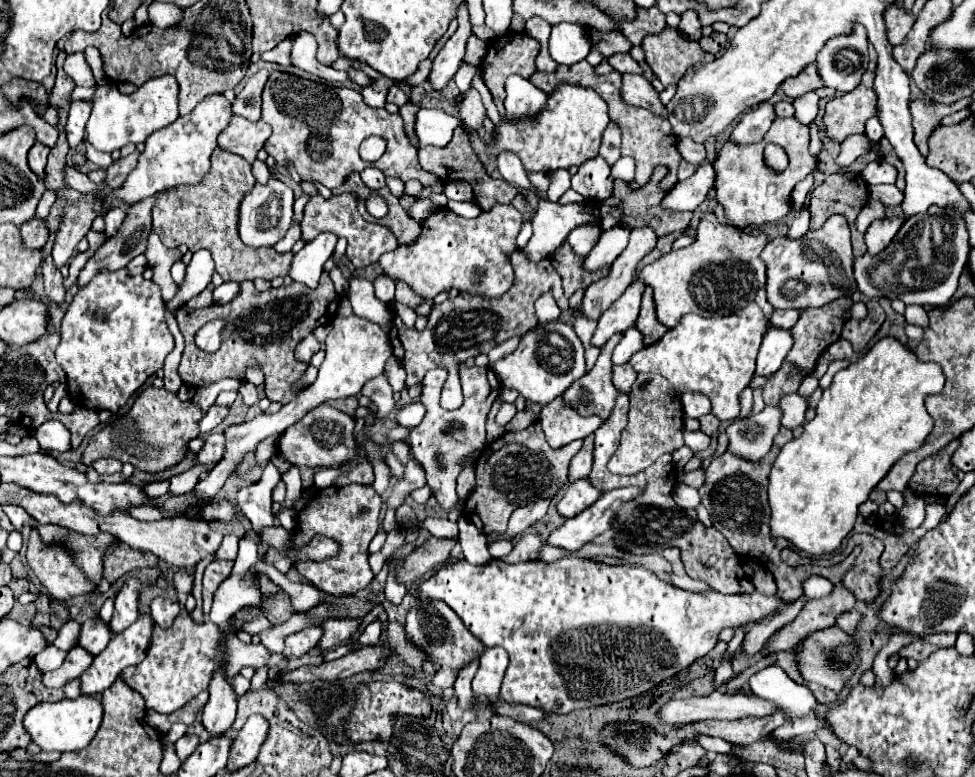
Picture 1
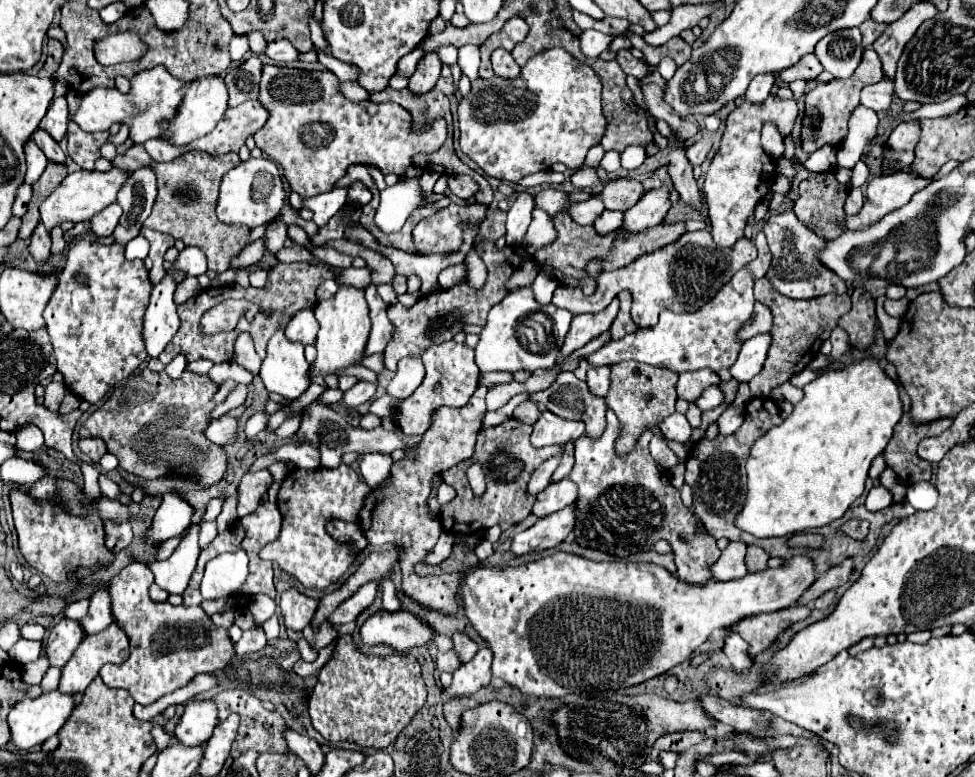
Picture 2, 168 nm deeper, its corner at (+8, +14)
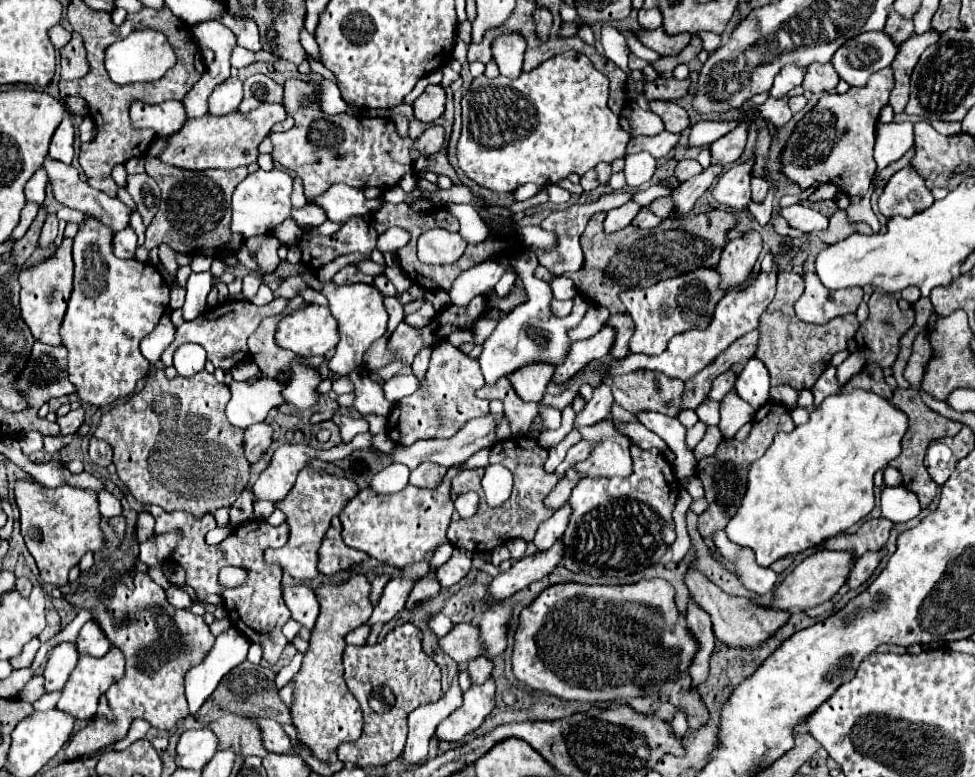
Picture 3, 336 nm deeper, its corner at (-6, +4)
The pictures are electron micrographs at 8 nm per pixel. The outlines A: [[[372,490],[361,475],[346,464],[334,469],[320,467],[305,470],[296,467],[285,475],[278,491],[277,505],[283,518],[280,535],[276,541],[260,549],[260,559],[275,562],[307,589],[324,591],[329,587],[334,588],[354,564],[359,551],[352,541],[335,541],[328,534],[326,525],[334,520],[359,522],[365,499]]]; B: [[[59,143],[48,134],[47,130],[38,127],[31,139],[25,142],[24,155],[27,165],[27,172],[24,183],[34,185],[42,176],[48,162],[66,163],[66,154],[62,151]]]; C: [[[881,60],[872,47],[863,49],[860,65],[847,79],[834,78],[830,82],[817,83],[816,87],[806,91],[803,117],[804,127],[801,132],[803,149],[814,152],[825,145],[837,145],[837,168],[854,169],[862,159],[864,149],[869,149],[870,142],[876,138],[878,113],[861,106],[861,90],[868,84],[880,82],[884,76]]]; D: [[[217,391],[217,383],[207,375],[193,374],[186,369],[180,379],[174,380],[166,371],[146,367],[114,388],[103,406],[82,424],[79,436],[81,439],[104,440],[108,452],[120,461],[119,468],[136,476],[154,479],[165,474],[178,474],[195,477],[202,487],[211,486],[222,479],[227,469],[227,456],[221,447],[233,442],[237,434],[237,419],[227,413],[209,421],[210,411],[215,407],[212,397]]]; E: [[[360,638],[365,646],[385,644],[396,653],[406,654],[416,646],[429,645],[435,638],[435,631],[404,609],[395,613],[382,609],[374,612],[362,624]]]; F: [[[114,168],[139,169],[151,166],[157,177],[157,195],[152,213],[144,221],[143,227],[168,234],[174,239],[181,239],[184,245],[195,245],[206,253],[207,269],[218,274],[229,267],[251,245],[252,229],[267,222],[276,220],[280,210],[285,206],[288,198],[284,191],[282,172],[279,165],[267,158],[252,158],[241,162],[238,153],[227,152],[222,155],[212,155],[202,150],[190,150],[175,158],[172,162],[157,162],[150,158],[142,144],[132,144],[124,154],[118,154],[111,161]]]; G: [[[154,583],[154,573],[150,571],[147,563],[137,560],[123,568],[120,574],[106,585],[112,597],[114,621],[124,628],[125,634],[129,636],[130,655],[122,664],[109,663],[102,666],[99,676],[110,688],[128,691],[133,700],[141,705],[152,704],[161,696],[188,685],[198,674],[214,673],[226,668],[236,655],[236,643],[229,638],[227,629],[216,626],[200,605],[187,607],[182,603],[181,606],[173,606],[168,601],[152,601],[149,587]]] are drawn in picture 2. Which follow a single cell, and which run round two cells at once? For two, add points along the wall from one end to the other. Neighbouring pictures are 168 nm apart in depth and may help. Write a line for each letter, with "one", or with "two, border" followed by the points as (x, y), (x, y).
A: one
B: two, border (31, 139), (34, 140), (35, 144), (49, 161)
C: two, border (860, 105), (851, 112), (847, 123), (848, 131), (838, 146)
D: two, border (209, 421), (205, 427), (204, 434), (211, 441), (221, 446)
E: one
F: two, border (241, 162), (221, 178), (215, 212), (225, 223), (243, 224), (251, 229)
G: one

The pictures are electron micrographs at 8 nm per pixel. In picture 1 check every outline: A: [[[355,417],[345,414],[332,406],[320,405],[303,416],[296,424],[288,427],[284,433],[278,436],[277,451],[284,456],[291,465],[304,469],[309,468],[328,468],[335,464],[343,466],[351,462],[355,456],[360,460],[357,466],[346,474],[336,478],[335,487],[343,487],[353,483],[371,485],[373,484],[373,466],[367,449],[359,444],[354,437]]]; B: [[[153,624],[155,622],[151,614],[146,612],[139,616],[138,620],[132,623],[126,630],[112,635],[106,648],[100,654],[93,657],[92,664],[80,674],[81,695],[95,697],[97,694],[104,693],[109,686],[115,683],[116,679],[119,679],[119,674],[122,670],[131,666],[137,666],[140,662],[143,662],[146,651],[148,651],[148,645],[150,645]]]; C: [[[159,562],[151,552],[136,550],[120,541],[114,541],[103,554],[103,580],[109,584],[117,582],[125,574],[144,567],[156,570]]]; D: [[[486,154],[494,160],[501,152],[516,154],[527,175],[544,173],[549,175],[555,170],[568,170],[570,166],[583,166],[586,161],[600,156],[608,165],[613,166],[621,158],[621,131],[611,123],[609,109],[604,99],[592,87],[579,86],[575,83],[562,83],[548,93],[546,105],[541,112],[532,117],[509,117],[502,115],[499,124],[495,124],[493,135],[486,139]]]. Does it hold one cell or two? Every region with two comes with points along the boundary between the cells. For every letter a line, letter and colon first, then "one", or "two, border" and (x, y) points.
A: one
B: one
C: one
D: two, border (610, 122), (602, 132), (598, 148), (599, 154)

